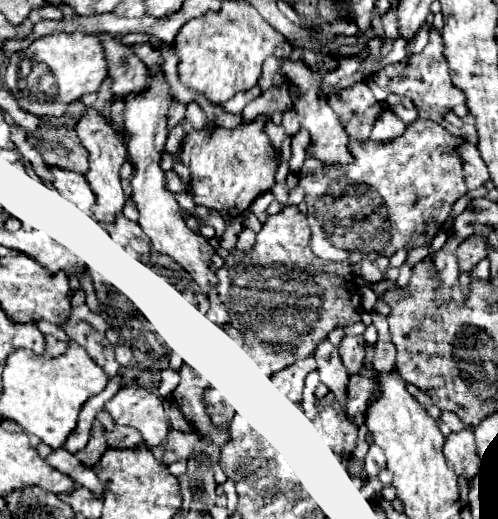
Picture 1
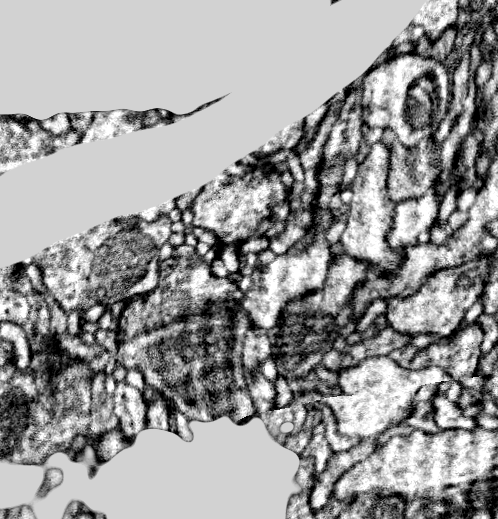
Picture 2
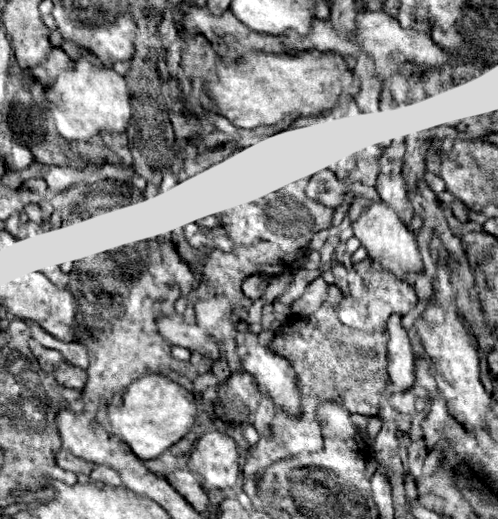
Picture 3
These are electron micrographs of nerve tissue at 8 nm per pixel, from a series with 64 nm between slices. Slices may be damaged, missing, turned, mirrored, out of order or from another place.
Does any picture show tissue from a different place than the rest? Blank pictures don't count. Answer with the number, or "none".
none

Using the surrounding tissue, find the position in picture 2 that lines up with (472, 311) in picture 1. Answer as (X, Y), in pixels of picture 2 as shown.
(14, 368)

